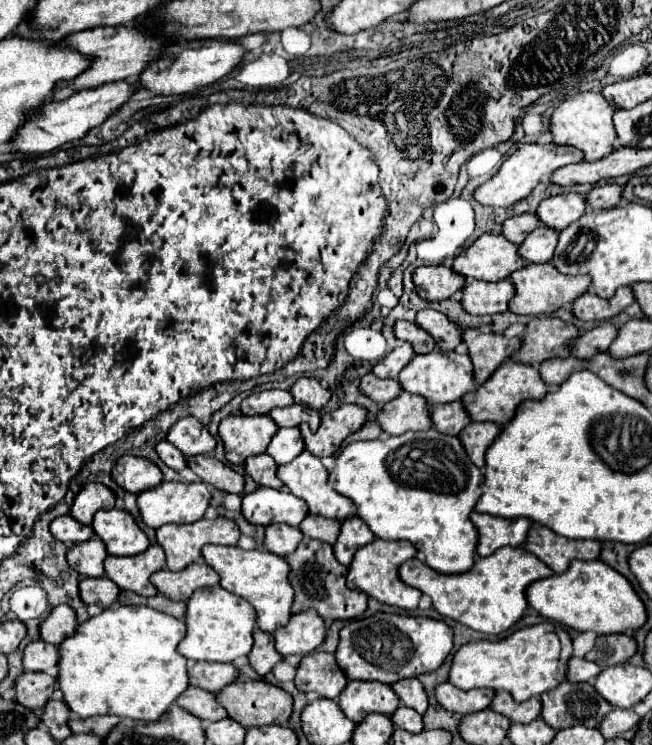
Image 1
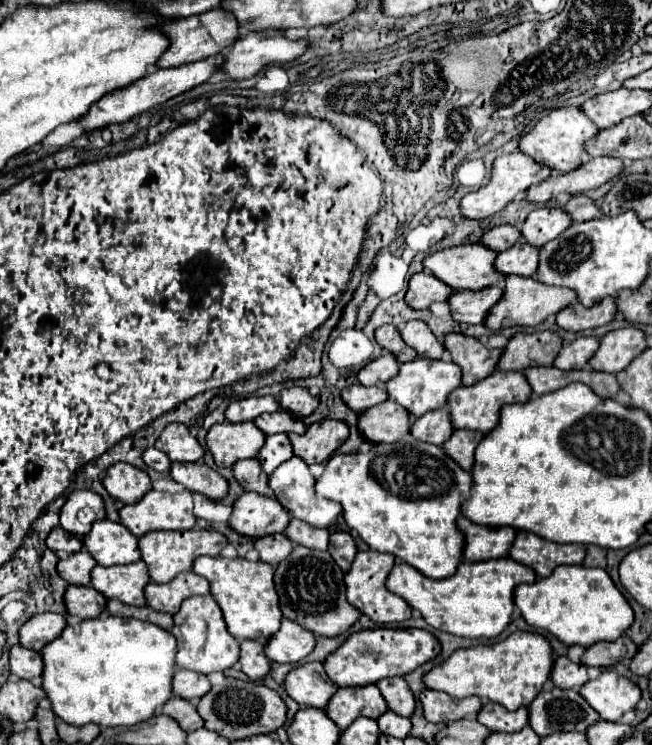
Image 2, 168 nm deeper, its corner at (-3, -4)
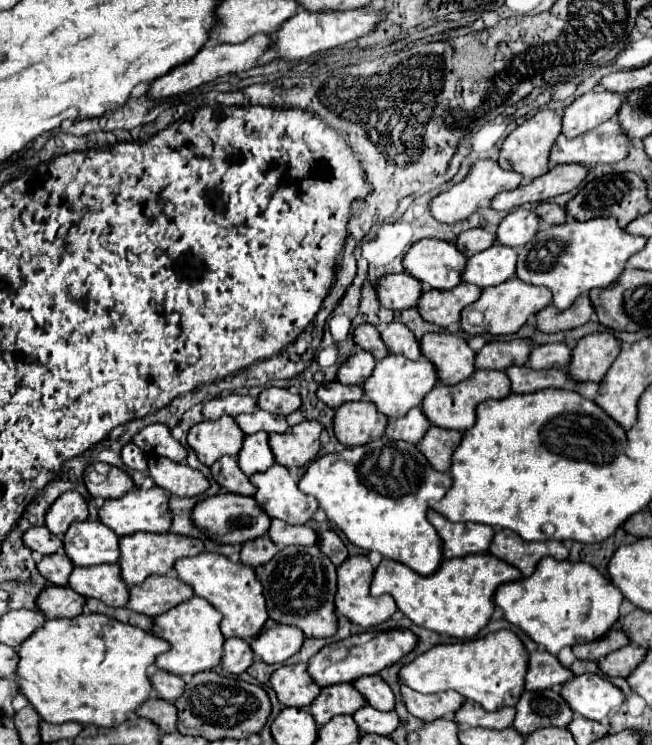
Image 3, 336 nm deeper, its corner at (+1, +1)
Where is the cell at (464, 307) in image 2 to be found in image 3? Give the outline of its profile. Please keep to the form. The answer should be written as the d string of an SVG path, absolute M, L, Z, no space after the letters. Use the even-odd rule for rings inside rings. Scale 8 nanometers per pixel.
M458 284L450 290L426 290L422 292L418 300L418 312L420 316L436 326L450 326L460 320L460 312L476 302L480 296L480 290L476 286Z

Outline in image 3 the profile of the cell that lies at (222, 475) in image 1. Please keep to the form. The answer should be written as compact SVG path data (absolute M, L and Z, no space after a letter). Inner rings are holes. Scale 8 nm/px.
M148 458L148 476L172 496L200 496L208 490L208 480L198 470L182 462L168 462L168 458Z

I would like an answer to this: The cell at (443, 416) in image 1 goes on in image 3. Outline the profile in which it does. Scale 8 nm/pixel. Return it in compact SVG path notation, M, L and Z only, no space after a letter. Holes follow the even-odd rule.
M414 408L402 418L396 418L396 420L390 418L386 424L384 436L392 438L392 440L404 440L404 442L418 444L418 440L422 440L422 434L428 428L430 428L430 422L426 422L422 410Z

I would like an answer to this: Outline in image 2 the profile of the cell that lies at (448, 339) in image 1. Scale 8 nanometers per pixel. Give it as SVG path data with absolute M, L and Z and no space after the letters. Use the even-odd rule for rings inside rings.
M408 321L406 327L400 331L402 339L414 347L418 351L420 357L428 357L428 359L442 359L446 347L442 341L438 341L438 337L430 331L428 323L424 321Z

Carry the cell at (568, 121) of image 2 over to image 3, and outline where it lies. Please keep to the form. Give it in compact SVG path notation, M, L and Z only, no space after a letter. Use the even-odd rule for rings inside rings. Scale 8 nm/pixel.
M548 108L538 110L532 118L528 118L524 124L520 124L514 132L510 132L506 136L506 140L502 142L502 148L500 148L498 164L504 170L512 170L512 172L522 174L524 180L532 180L532 178L538 178L538 176L546 174L546 170L550 168L548 152L550 152L550 146L554 144L554 138L562 130L560 126L562 126L562 120L560 120L558 112L548 110Z

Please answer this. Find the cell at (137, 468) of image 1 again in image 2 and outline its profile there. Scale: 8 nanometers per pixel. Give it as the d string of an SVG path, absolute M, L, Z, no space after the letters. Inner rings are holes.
M114 463L102 477L106 491L122 501L122 503L136 503L152 489L152 481L146 471L130 465L130 463Z

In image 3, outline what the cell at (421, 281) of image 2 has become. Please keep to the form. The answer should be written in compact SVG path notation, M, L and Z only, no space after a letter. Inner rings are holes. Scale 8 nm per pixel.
M406 272L380 276L374 284L378 302L388 310L406 310L416 306L416 300L422 294L420 286L422 284L418 284L416 278L408 278Z

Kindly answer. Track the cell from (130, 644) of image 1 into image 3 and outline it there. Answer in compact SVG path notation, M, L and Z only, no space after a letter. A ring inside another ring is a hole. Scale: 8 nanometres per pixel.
M80 614L68 620L46 620L18 648L18 688L48 724L78 722L112 728L128 720L150 696L146 670L166 650L166 640L106 616Z

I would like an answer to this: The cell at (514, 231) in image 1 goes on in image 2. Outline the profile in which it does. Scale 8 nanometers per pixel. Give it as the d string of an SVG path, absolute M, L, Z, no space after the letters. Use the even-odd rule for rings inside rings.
M500 225L500 227L492 227L490 231L486 231L482 237L482 243L486 247L492 247L494 251L506 251L514 243L518 243L520 237L522 237L520 229L516 229L514 225Z

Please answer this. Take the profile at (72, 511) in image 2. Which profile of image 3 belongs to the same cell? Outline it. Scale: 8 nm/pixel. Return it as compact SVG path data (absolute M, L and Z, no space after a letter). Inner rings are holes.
M66 492L56 498L54 506L46 512L46 528L62 536L72 522L82 522L88 518L88 504L78 492Z

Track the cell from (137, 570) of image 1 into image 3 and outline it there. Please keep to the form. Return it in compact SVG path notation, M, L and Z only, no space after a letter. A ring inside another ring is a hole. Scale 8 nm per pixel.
M116 564L74 568L68 578L68 586L84 598L96 598L100 602L106 602L106 606L126 606L128 586L122 582L122 578L118 578Z

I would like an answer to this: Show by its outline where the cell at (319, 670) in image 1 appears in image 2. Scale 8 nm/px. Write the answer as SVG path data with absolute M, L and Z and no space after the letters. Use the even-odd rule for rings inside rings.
M318 661L304 663L296 669L292 669L284 679L284 687L296 703L312 705L312 707L320 707L320 709L324 709L328 705L330 697L338 689L336 683L332 683L326 677L324 665Z

